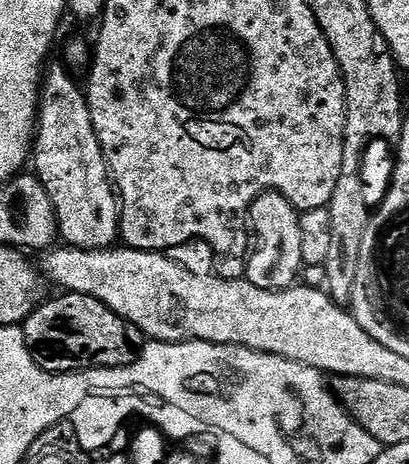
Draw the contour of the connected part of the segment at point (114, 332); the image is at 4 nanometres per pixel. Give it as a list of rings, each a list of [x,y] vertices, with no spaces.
[[[82,293],[60,294],[62,297],[50,296],[23,323],[25,330],[25,346],[35,359],[35,363],[48,373],[71,373],[83,369],[122,369],[134,365],[145,352],[147,338],[135,323],[123,319],[111,307],[107,307],[99,299]]]

